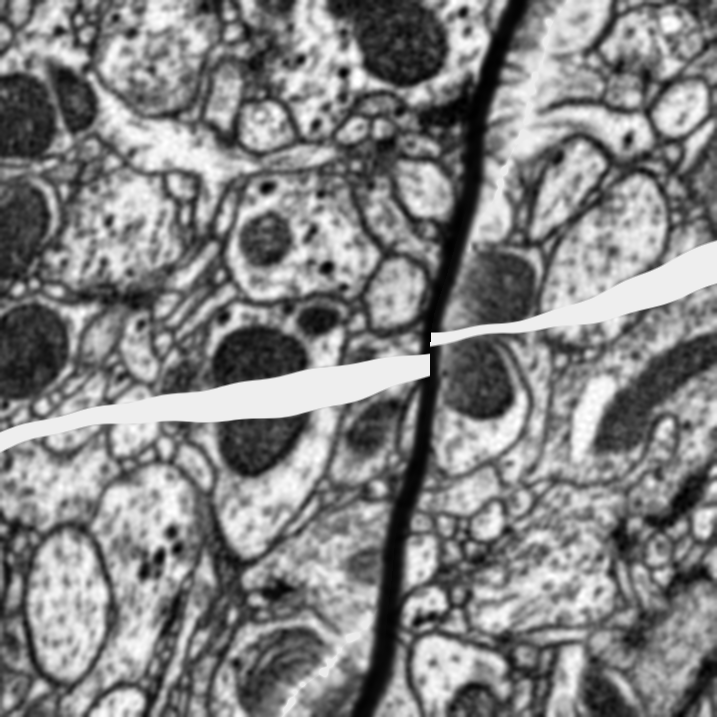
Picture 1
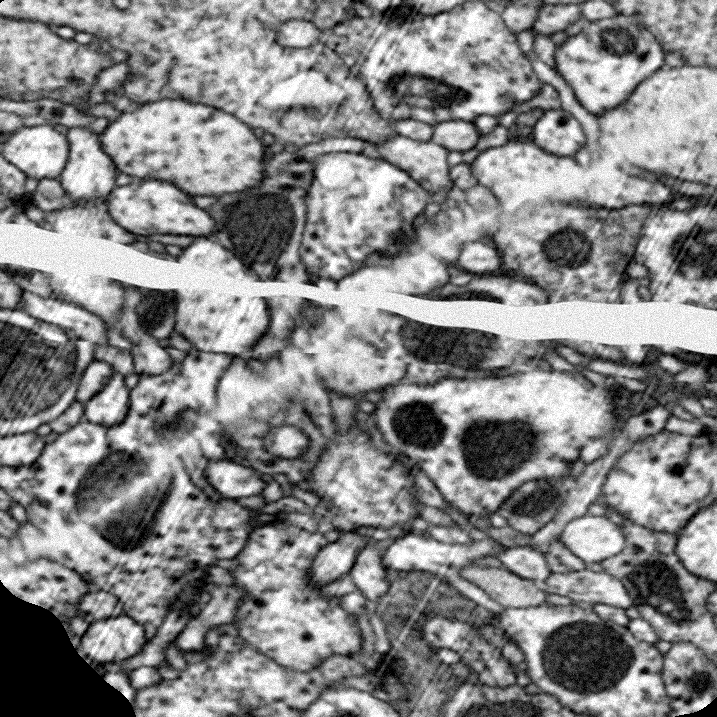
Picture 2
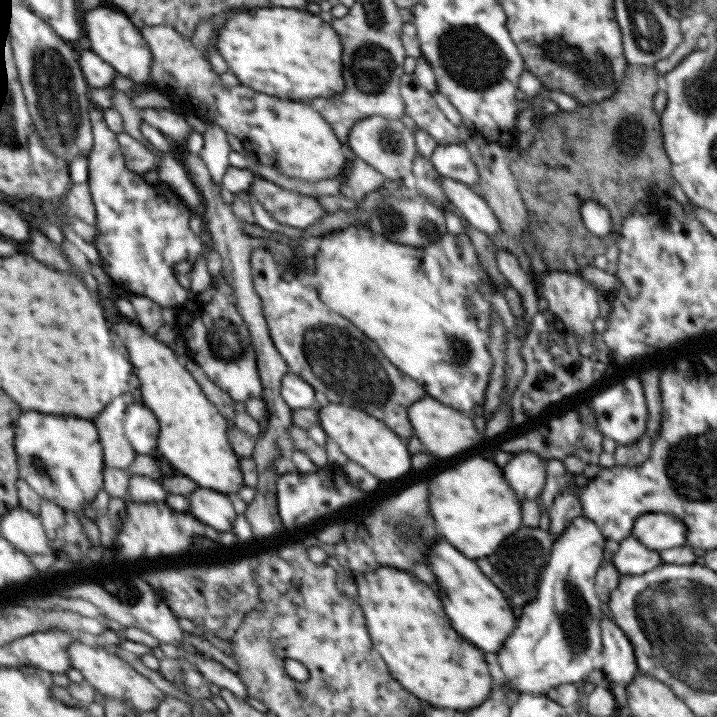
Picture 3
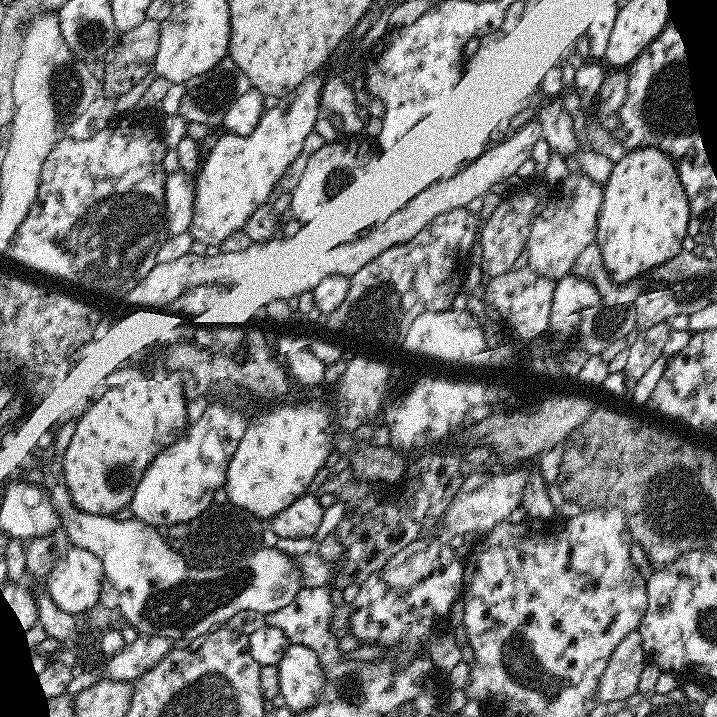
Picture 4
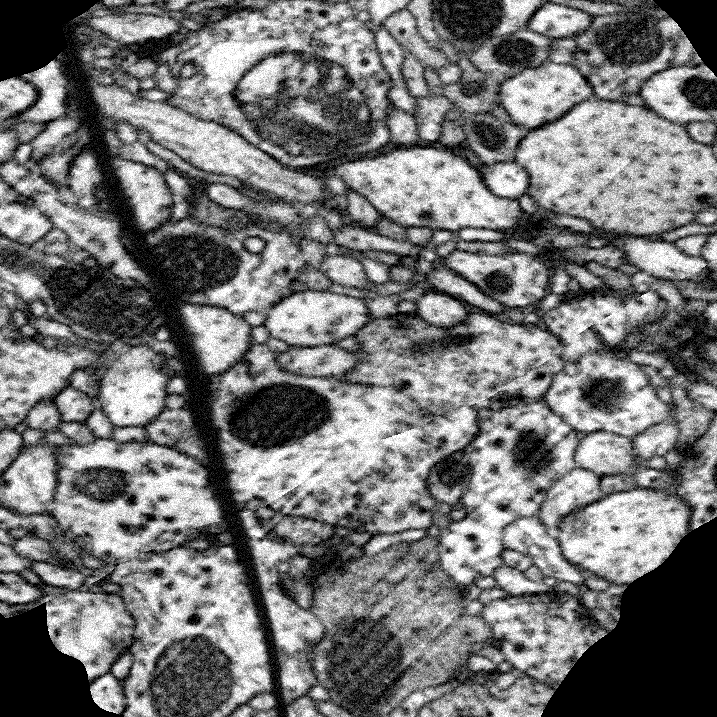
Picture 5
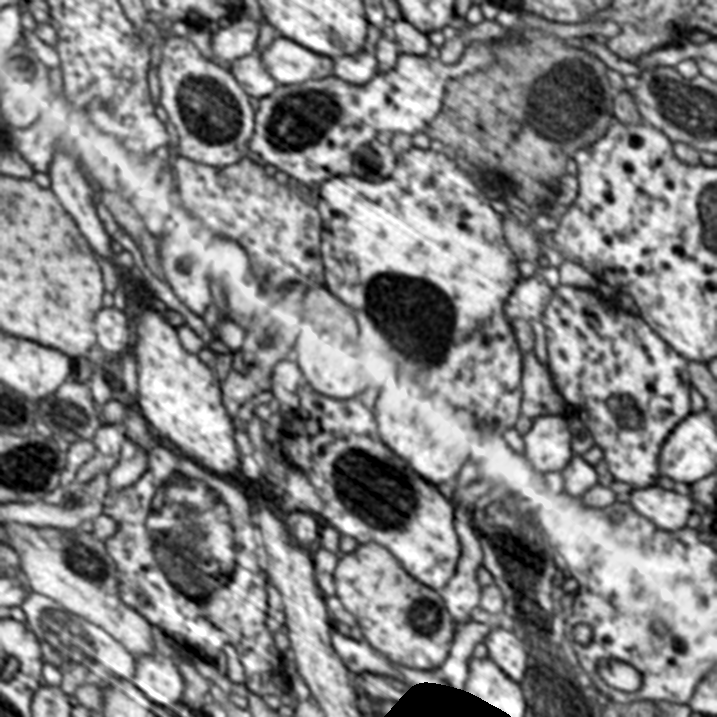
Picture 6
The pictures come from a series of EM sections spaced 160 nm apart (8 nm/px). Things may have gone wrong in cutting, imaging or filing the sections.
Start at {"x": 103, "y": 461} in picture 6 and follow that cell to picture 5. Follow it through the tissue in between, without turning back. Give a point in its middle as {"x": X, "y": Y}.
{"x": 428, "y": 114}

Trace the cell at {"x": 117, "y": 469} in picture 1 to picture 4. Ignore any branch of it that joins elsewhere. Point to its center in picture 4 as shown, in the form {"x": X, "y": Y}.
{"x": 684, "y": 282}

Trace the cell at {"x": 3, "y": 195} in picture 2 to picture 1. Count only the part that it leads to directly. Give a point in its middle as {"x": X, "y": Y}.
{"x": 659, "y": 39}

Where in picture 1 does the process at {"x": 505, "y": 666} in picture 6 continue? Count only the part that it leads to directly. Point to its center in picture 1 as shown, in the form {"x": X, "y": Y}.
{"x": 685, "y": 102}

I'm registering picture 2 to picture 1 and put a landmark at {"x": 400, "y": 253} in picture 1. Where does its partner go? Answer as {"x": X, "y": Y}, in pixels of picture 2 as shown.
{"x": 315, "y": 394}

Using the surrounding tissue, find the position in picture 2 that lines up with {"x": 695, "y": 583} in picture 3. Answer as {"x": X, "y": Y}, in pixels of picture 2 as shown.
{"x": 39, "y": 406}

